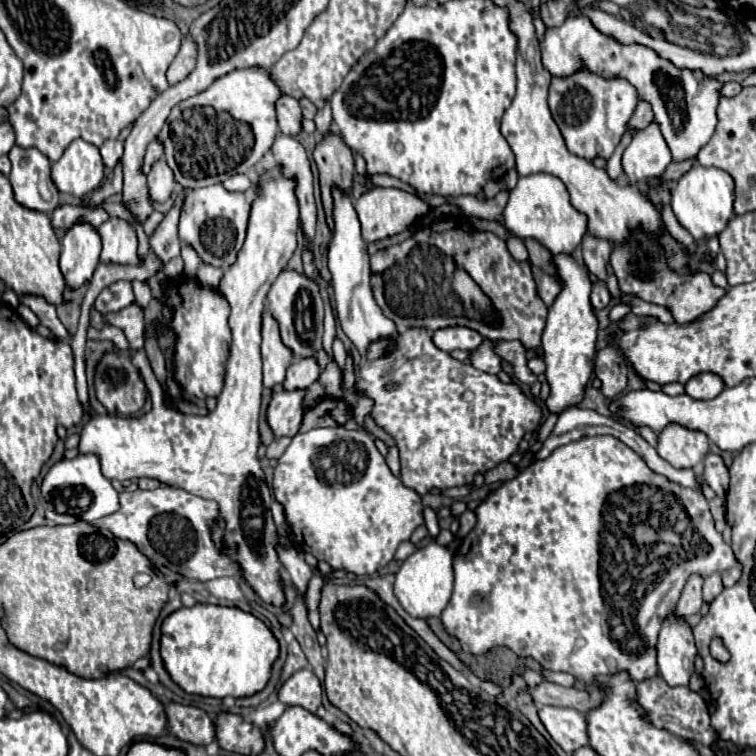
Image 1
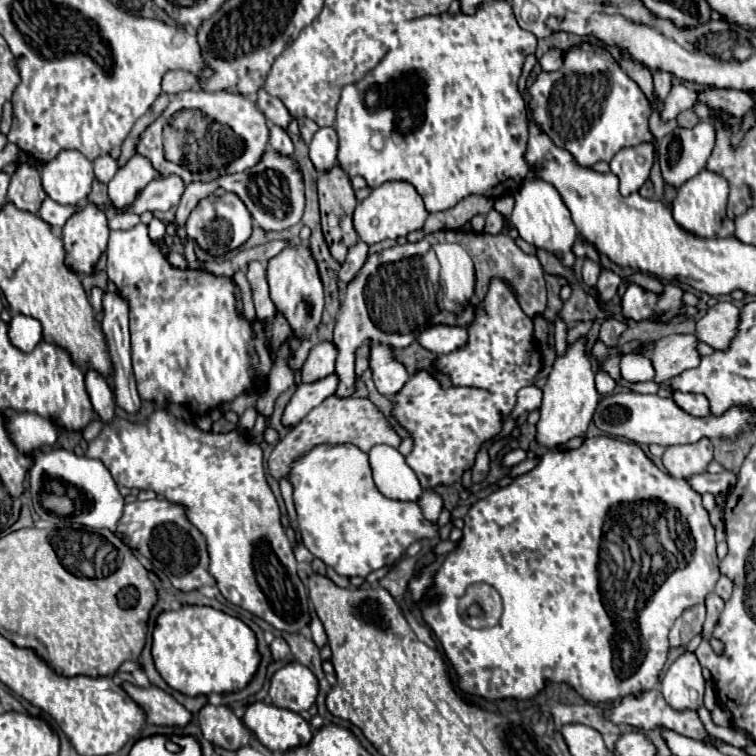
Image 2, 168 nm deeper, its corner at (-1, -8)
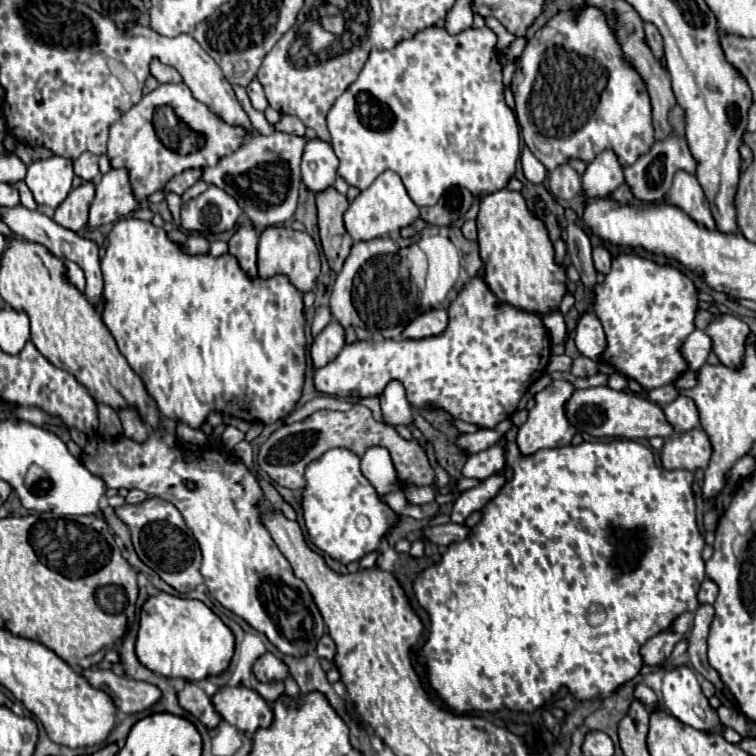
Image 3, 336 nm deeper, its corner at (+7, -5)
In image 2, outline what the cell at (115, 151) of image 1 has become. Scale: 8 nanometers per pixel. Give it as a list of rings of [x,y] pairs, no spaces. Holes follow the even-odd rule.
[[[103,155],[103,157],[97,157],[93,161],[93,173],[95,173],[95,179],[101,181],[101,183],[109,183],[113,179],[113,175],[117,173],[117,161],[111,159],[111,155]]]

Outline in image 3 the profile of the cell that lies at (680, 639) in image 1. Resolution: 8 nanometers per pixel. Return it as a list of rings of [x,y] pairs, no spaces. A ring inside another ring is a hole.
[[[679,664],[663,672],[661,704],[683,724],[697,730],[721,732],[721,722],[717,712],[709,706],[701,692],[697,674],[691,666]]]

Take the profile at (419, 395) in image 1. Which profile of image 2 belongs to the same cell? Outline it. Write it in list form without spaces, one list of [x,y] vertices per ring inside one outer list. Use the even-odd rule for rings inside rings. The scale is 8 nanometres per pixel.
[[[427,371],[411,377],[403,391],[393,397],[393,403],[395,419],[415,439],[415,447],[407,455],[407,465],[415,471],[423,489],[461,481],[463,471],[473,467],[481,445],[501,431],[501,413],[487,391],[469,387],[441,389],[439,381]]]

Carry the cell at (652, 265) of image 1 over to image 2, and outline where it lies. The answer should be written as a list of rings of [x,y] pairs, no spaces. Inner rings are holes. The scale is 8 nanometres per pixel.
[[[721,301],[697,321],[697,337],[713,349],[729,349],[733,337],[737,335],[737,321],[739,309],[733,303]]]

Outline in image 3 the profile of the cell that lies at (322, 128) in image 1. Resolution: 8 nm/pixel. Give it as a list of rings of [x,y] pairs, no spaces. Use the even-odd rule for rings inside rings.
[[[311,138],[303,152],[301,178],[311,192],[321,192],[329,188],[337,176],[337,156],[331,144],[321,138]]]

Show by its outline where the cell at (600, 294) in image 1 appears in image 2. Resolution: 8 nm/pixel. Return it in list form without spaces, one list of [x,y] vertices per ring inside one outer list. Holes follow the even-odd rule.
[[[601,269],[599,281],[597,281],[597,291],[601,301],[611,301],[611,297],[617,293],[617,287],[621,283],[621,277],[613,273],[611,269]]]

